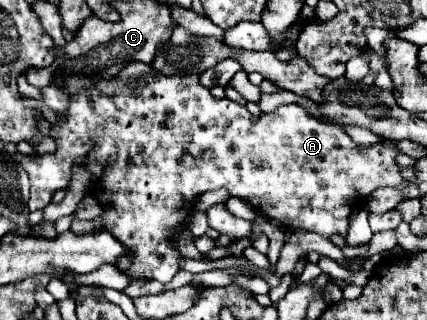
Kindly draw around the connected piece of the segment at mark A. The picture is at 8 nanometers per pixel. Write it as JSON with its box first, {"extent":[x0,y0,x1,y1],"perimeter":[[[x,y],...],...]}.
{"extent":[16,63,404,283],"perimeter":[[[128,63],[114,79],[98,81],[92,89],[82,91],[78,95],[72,95],[66,113],[58,113],[58,125],[52,127],[52,137],[58,143],[58,149],[52,155],[38,155],[34,159],[20,157],[20,155],[16,157],[16,163],[20,163],[30,177],[28,209],[30,211],[44,209],[50,203],[50,197],[52,197],[54,191],[68,187],[70,167],[74,163],[82,163],[84,167],[90,167],[90,173],[94,175],[94,183],[92,183],[94,185],[94,195],[98,199],[102,199],[102,205],[104,205],[104,215],[102,217],[106,221],[106,231],[110,231],[120,243],[126,243],[126,247],[130,247],[130,251],[134,251],[134,279],[156,279],[160,283],[170,283],[172,277],[180,271],[182,253],[178,251],[178,247],[174,243],[174,233],[188,219],[188,215],[192,211],[192,199],[200,197],[204,191],[226,187],[232,197],[240,197],[240,199],[248,201],[260,215],[276,221],[278,225],[282,225],[288,231],[304,229],[304,231],[314,231],[322,237],[330,237],[332,233],[346,235],[348,217],[350,217],[352,209],[358,207],[360,203],[364,203],[364,197],[368,197],[372,191],[376,191],[380,187],[400,187],[404,183],[402,165],[396,161],[396,157],[402,151],[392,143],[374,143],[370,147],[362,147],[362,145],[356,147],[354,139],[344,129],[340,129],[338,125],[322,123],[322,121],[310,117],[308,111],[304,111],[304,107],[300,107],[300,105],[284,105],[284,107],[278,107],[272,113],[262,113],[256,121],[252,121],[252,117],[250,117],[250,113],[244,105],[238,105],[230,99],[214,99],[210,95],[210,89],[206,89],[198,83],[198,75],[166,77],[166,75],[160,75],[156,69],[152,69],[146,63]]]}

